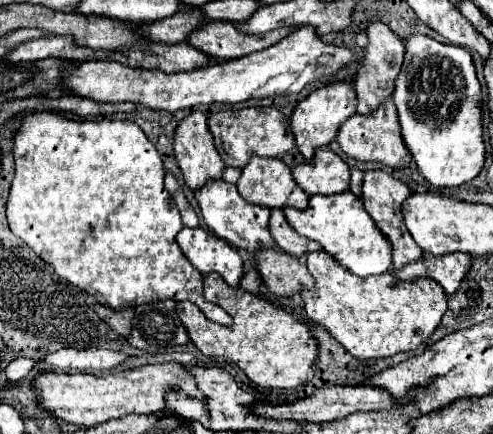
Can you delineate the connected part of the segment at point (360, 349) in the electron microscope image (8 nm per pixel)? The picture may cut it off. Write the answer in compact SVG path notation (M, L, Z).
M326 251L308 253L304 261L316 279L312 289L300 293L306 315L310 321L322 325L360 361L414 351L434 333L448 309L448 295L434 279L402 281L394 279L392 273L358 277L344 271Z

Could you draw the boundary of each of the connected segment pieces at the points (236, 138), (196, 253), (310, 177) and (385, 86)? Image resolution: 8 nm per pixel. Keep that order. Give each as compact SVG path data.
M244 107L244 109L228 109L208 117L208 127L214 135L216 147L228 167L242 169L246 161L252 157L278 157L288 155L296 143L294 133L290 129L290 121L276 107Z
M184 227L176 241L188 261L202 273L218 273L230 287L238 287L244 275L244 263L238 251L234 251L226 241L216 235L206 233L202 227L188 229Z
M324 147L314 155L312 163L298 165L292 175L308 195L336 195L350 189L348 163Z
M378 21L370 23L366 35L368 35L368 45L364 49L364 61L362 61L362 67L360 67L358 77L356 77L358 113L360 115L372 115L378 109L378 105L394 93L394 79L398 77L398 71L402 67L402 59L406 53L404 41L400 37L396 37L386 25L382 25Z

